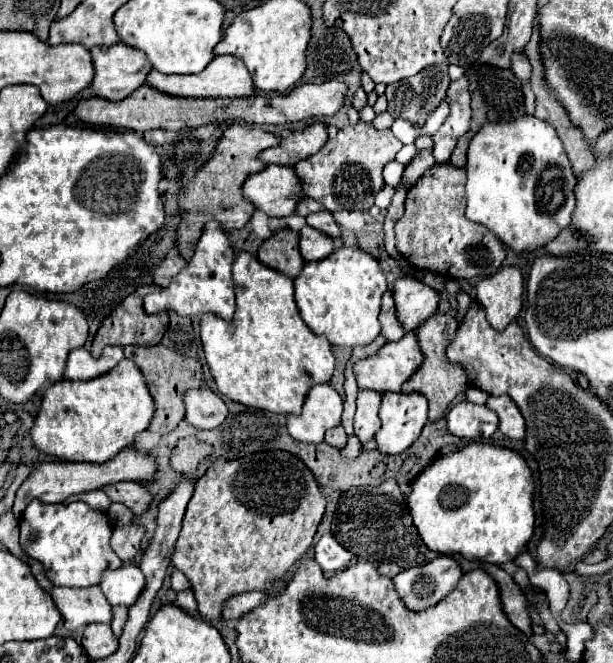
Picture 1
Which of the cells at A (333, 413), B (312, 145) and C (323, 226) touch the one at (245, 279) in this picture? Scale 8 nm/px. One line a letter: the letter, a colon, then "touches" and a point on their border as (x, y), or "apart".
A: touches (306, 398)
B: apart
C: apart

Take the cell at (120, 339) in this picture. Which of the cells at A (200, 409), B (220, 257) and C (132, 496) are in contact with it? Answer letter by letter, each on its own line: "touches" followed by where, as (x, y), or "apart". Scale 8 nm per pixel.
A: apart
B: touches (144, 308)
C: apart

